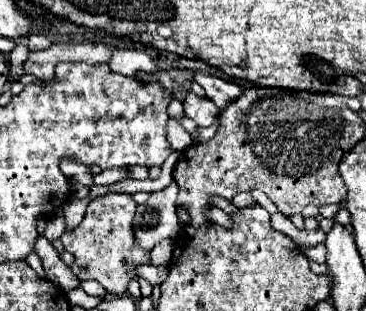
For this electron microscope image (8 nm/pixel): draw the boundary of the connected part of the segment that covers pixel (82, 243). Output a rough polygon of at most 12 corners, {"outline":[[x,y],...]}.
{"outline":[[129,193],[91,199],[61,235],[73,273],[123,295],[149,251]]}

